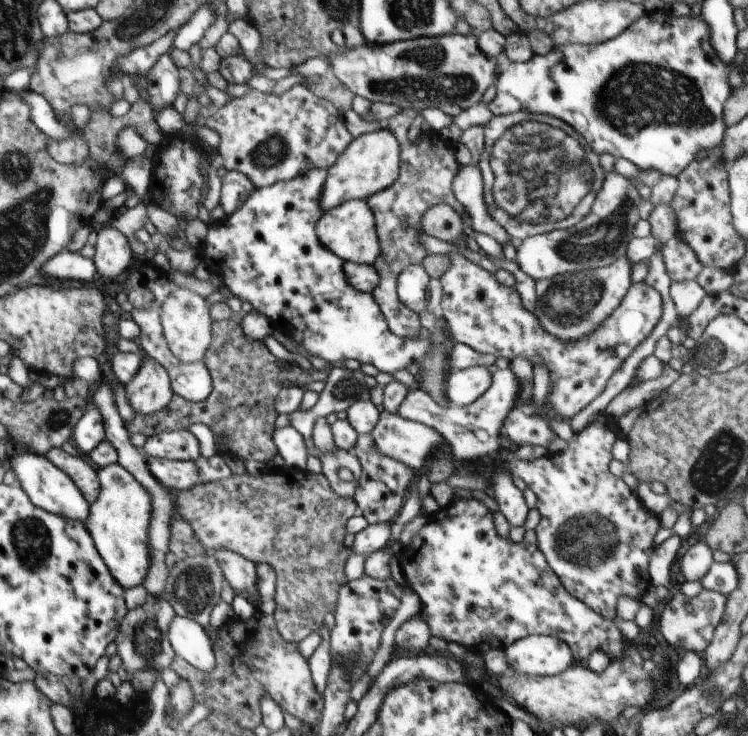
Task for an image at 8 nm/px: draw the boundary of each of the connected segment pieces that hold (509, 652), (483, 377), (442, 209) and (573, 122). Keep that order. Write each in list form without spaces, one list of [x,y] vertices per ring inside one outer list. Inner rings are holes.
[[[528,635],[505,650],[511,672],[535,676],[562,674],[574,664],[568,644],[551,635]]]
[[[474,366],[449,372],[446,377],[446,398],[453,406],[476,402],[492,386],[492,374],[486,366]]]
[[[438,204],[424,212],[421,229],[428,236],[451,243],[462,236],[462,219],[450,204]]]
[[[667,9],[662,11],[647,12],[631,24],[622,34],[616,38],[607,40],[597,45],[581,45],[578,43],[555,46],[548,54],[534,55],[526,62],[511,62],[508,68],[504,68],[499,72],[498,80],[496,80],[496,96],[489,104],[488,110],[494,116],[502,116],[502,114],[512,114],[520,110],[528,110],[534,114],[546,114],[554,116],[564,122],[566,127],[569,127],[577,136],[582,136],[586,144],[592,146],[592,150],[596,154],[603,153],[612,154],[614,158],[627,158],[636,164],[641,170],[658,170],[660,174],[680,176],[682,170],[686,170],[686,166],[696,159],[697,153],[701,150],[718,147],[724,140],[724,132],[728,130],[728,126],[724,124],[724,104],[731,95],[730,84],[728,84],[728,72],[732,68],[728,68],[728,64],[724,64],[716,50],[712,48],[712,40],[710,36],[710,28],[704,22],[702,14],[699,16],[682,16],[675,17]]]

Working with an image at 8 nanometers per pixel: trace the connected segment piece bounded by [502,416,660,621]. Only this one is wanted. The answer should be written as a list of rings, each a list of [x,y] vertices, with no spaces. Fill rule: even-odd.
[[[600,416],[581,430],[580,434],[570,438],[564,452],[549,452],[542,458],[528,462],[518,458],[516,450],[506,449],[504,452],[502,448],[508,472],[522,478],[538,498],[536,509],[542,518],[534,530],[537,534],[536,545],[544,553],[550,568],[568,594],[580,599],[580,602],[584,602],[602,618],[613,621],[617,618],[620,596],[630,596],[641,603],[650,590],[649,558],[656,547],[654,536],[660,530],[659,516],[640,502],[636,491],[610,472],[612,446],[616,439],[616,434],[610,430],[605,417]]]

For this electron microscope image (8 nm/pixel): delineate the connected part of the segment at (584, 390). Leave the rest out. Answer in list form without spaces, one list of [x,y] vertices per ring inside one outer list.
[[[450,252],[446,256],[450,258],[450,265],[439,278],[442,286],[442,302],[439,313],[446,320],[446,330],[451,335],[449,337],[450,343],[464,343],[470,348],[474,348],[476,352],[480,352],[480,354],[493,354],[498,359],[504,358],[511,362],[516,357],[520,357],[530,360],[533,366],[544,364],[550,372],[550,382],[552,382],[546,401],[549,406],[552,406],[558,418],[562,416],[565,420],[570,420],[595,398],[598,398],[604,392],[610,376],[636,350],[636,346],[650,336],[650,333],[662,318],[663,302],[660,292],[646,282],[635,283],[624,295],[620,306],[598,326],[598,330],[594,330],[592,334],[588,334],[586,338],[582,338],[578,342],[560,342],[558,338],[554,338],[552,334],[548,334],[548,331],[544,330],[535,314],[528,312],[522,306],[520,294],[516,292],[514,287],[506,288],[506,286],[502,286],[496,280],[495,274],[491,274],[484,268],[472,263],[461,253]]]

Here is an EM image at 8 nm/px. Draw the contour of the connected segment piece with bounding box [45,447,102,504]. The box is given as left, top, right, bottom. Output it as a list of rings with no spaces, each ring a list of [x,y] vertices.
[[[56,447],[48,450],[45,456],[75,480],[76,486],[83,492],[90,504],[96,502],[96,496],[102,492],[102,484],[99,476],[96,476],[96,470],[84,460],[83,454],[70,456],[61,447]]]

